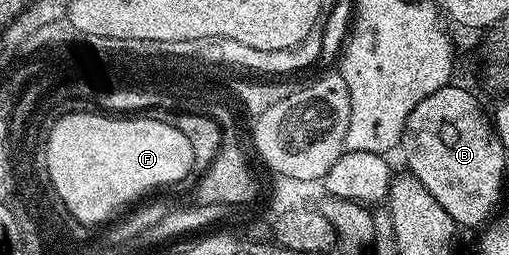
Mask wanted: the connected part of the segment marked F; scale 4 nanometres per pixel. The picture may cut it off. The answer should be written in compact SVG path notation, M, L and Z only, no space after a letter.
M69 113L66 117L58 116L56 118L55 127L48 130L49 142L44 142L44 148L47 153L46 169L50 173L50 181L57 181L56 189L63 191L65 201L73 208L73 213L79 215L79 220L97 221L99 215L107 212L107 207L112 205L121 205L123 199L128 196L133 197L139 195L144 198L146 195L152 194L152 189L157 189L160 185L173 185L176 181L181 181L185 176L193 173L193 156L191 155L191 143L187 143L183 131L179 131L168 120L160 121L157 117L145 117L149 115L107 115L104 117L101 113Z

